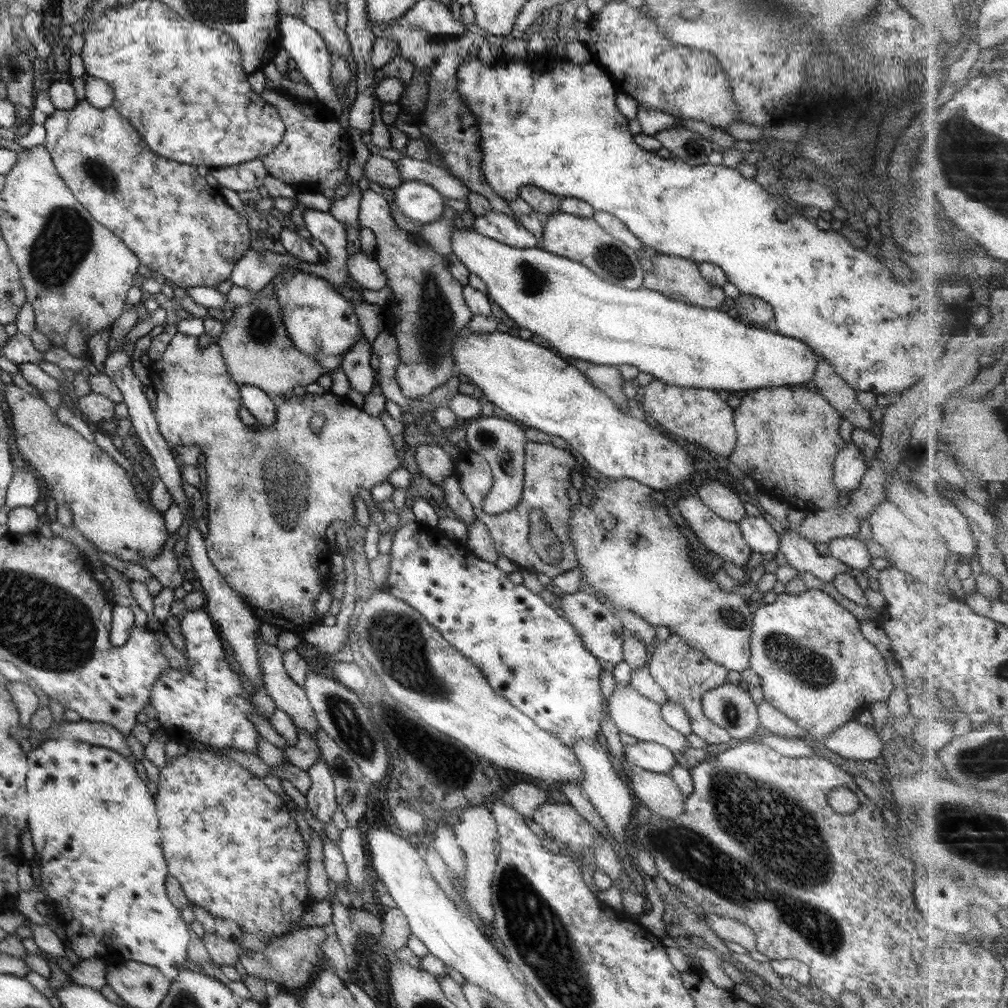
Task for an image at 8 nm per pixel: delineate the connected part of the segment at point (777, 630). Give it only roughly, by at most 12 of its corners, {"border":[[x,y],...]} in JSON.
{"border":[[819,589],[753,613],[764,701],[824,742],[898,700],[860,623]]}

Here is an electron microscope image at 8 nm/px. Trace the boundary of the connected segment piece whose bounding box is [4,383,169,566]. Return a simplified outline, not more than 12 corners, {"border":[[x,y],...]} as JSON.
{"border":[[14,383],[20,455],[98,550],[141,566],[164,516],[126,470]]}

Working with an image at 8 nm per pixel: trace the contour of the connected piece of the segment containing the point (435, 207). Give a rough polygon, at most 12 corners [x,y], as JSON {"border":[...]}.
{"border":[[418,180],[392,189],[396,208],[415,224],[441,220],[444,196]]}

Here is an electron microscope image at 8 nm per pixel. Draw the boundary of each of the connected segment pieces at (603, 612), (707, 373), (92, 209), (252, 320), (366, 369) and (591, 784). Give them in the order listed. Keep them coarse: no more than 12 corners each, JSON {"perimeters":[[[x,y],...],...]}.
{"perimeters":[[[586,591],[560,597],[564,618],[600,660],[624,661],[622,621]],[[455,228],[560,354],[682,388],[810,385],[801,340]],[[114,107],[45,121],[96,223],[186,288],[229,280],[249,224]],[[276,295],[234,306],[217,344],[238,385],[288,397],[325,374]],[[362,339],[344,353],[341,369],[355,398],[368,396],[377,382],[370,365],[372,345]],[[578,740],[586,798],[624,844],[633,806],[600,743]]]}

